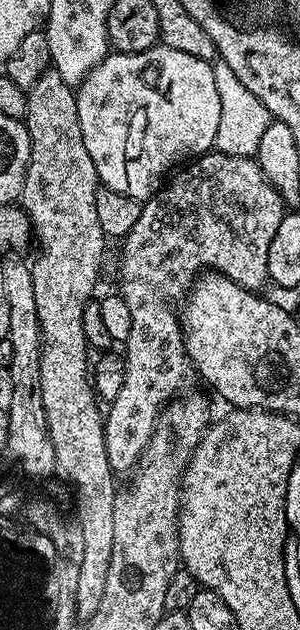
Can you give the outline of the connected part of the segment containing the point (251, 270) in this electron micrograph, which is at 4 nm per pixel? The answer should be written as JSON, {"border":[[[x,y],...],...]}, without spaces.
{"border":[[[215,150],[197,156],[189,165],[183,166],[162,190],[143,202],[140,218],[120,243],[120,293],[124,301],[128,301],[128,310],[132,312],[132,333],[124,344],[124,385],[120,385],[120,393],[116,393],[104,415],[108,465],[112,465],[116,473],[130,473],[138,466],[138,458],[152,437],[158,415],[185,388],[182,386],[186,378],[192,375],[192,364],[186,352],[176,304],[194,286],[194,280],[206,272],[226,275],[252,292],[262,289],[258,287],[267,286],[270,277],[268,248],[272,245],[272,237],[276,237],[276,228],[283,214],[284,204],[280,193],[260,169],[257,158]]]}

